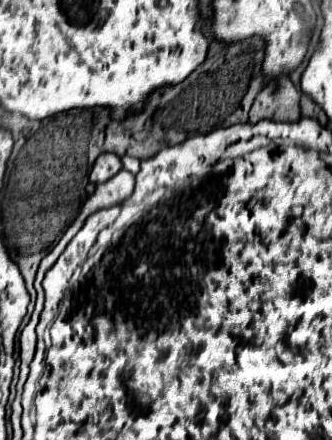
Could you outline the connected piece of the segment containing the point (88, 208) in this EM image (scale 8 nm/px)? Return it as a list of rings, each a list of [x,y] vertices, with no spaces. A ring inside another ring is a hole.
[[[124,169],[118,171],[112,179],[108,179],[108,183],[96,185],[96,191],[84,201],[84,205],[80,207],[78,215],[74,217],[74,221],[70,223],[70,227],[60,237],[60,243],[56,243],[56,247],[42,259],[40,269],[48,269],[56,261],[56,257],[60,255],[60,251],[64,249],[64,245],[72,239],[72,235],[80,229],[80,225],[84,223],[84,219],[88,215],[92,215],[98,209],[104,209],[104,207],[112,207],[112,205],[122,203],[124,199],[128,199],[132,195],[132,191],[134,191],[134,175],[128,173],[128,171],[124,171]]]

